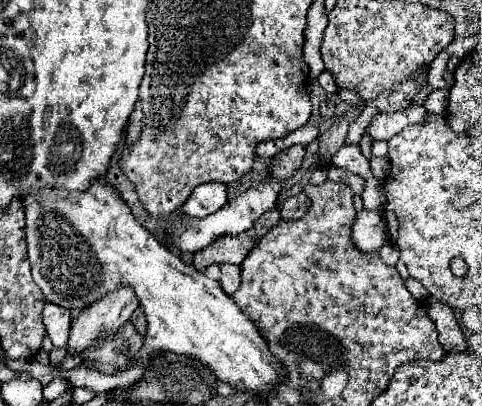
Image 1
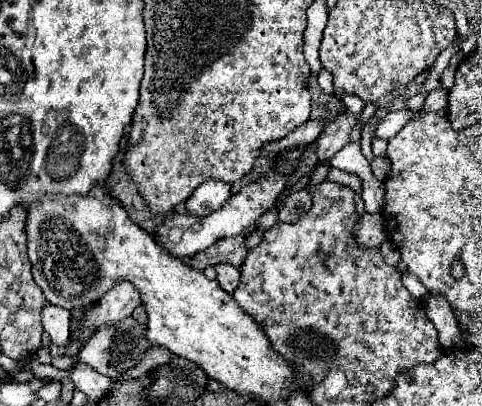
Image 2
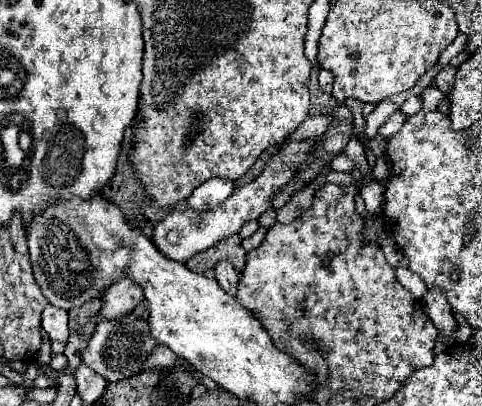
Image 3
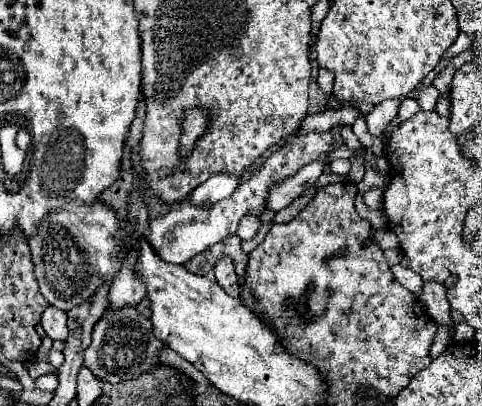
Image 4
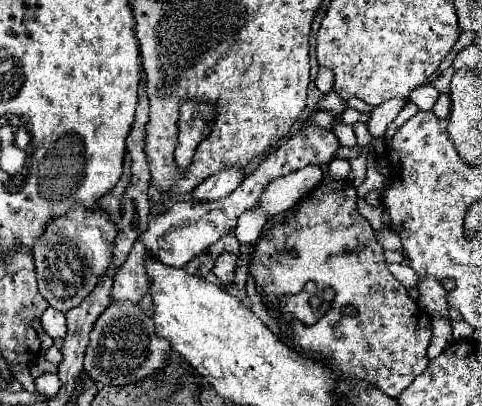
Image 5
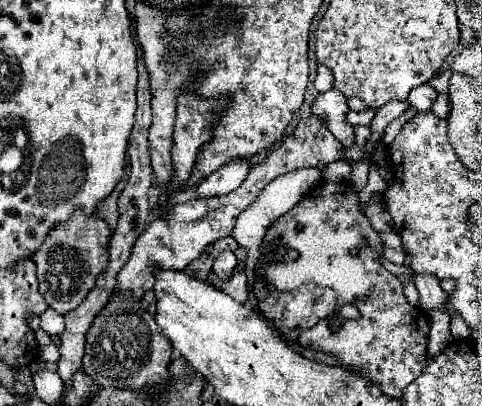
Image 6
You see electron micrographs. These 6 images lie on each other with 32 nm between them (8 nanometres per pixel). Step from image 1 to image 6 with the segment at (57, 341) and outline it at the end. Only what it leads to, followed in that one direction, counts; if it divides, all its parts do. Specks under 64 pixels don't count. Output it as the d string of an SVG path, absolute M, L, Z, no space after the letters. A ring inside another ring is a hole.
M52 308L44 310L40 316L40 326L50 334L50 336L62 336L64 332L64 316L54 312Z

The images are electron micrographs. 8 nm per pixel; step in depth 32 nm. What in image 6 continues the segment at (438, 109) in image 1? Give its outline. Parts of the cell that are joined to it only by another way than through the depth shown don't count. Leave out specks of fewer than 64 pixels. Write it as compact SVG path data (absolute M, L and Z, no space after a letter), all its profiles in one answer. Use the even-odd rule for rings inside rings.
M424 84L424 86L418 86L418 88L414 88L414 90L410 92L408 102L410 102L412 106L416 106L416 110L422 112L422 110L430 110L430 108L432 108L436 96L438 96L438 92L436 92L430 84Z

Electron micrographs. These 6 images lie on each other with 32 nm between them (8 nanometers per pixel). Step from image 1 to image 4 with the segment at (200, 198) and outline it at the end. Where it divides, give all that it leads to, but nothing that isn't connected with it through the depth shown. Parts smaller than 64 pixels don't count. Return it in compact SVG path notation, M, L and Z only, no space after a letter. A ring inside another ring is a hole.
M212 176L204 184L200 184L192 196L188 198L196 208L210 208L212 204L228 198L238 186L238 178L234 176Z

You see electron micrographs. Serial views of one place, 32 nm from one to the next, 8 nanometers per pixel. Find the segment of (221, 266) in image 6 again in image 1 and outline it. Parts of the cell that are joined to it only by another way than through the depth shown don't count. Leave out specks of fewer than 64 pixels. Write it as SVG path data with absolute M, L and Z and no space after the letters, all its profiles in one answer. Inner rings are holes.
M222 264L222 278L220 278L220 286L222 290L232 296L236 292L236 288L240 286L240 272L242 268L240 266L234 266L234 264Z

